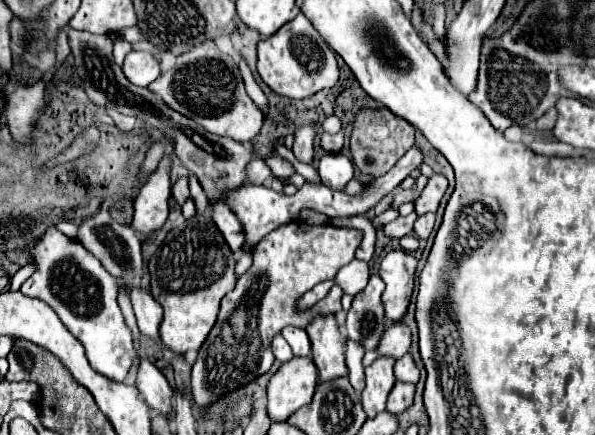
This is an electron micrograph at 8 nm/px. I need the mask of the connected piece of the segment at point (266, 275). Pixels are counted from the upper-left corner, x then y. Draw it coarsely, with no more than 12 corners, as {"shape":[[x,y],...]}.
{"shape":[[300,219],[254,247],[192,367],[200,413],[270,371],[286,325],[342,311],[360,231]]}

